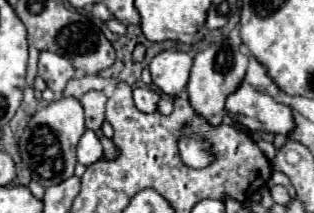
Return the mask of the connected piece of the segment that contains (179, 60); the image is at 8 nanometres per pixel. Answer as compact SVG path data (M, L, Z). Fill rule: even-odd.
M179 50L161 52L149 64L151 80L161 92L169 96L179 96L189 82L191 64L193 58L187 52L179 52Z

